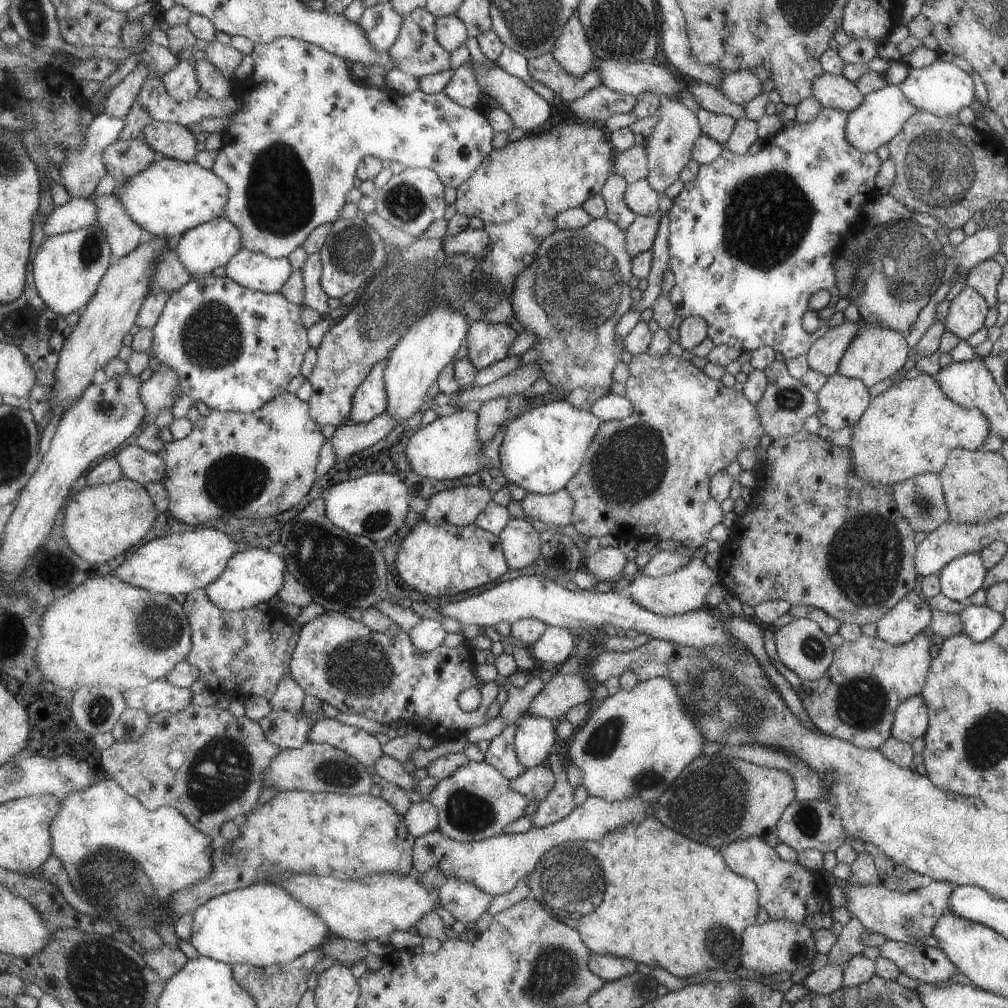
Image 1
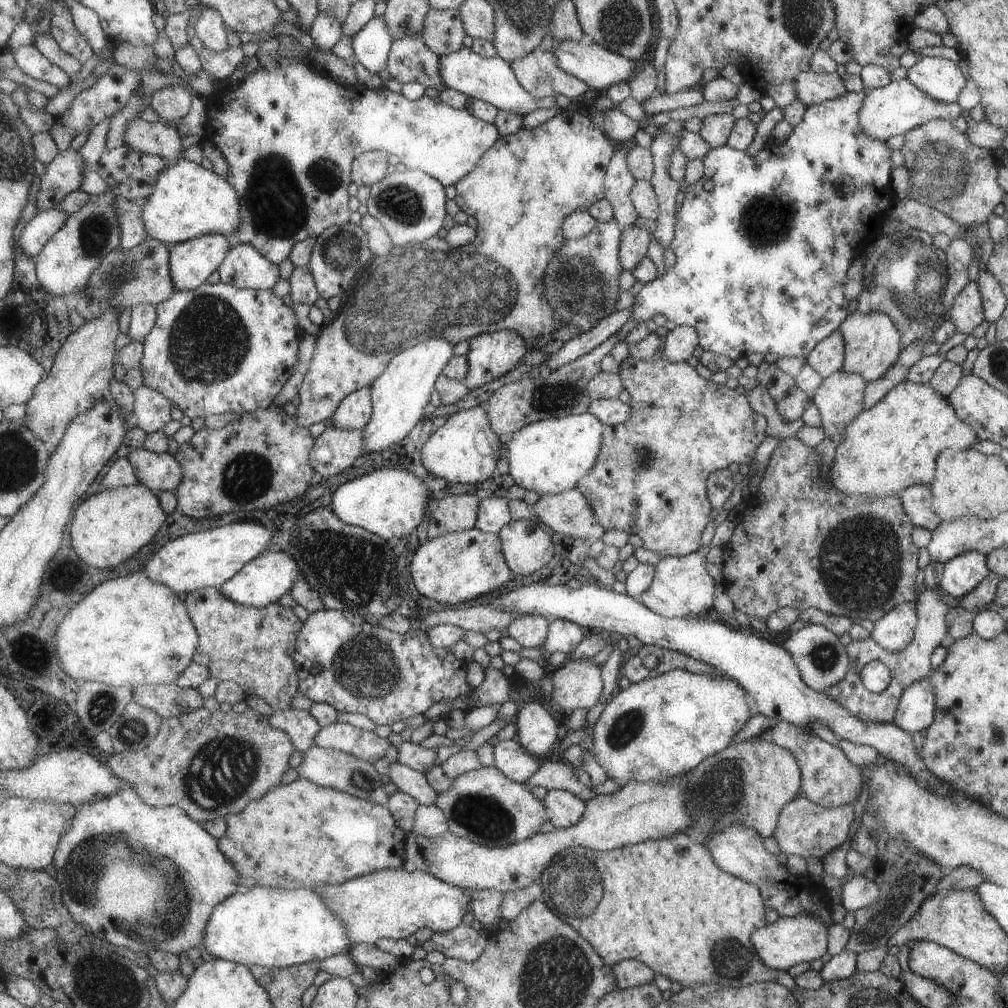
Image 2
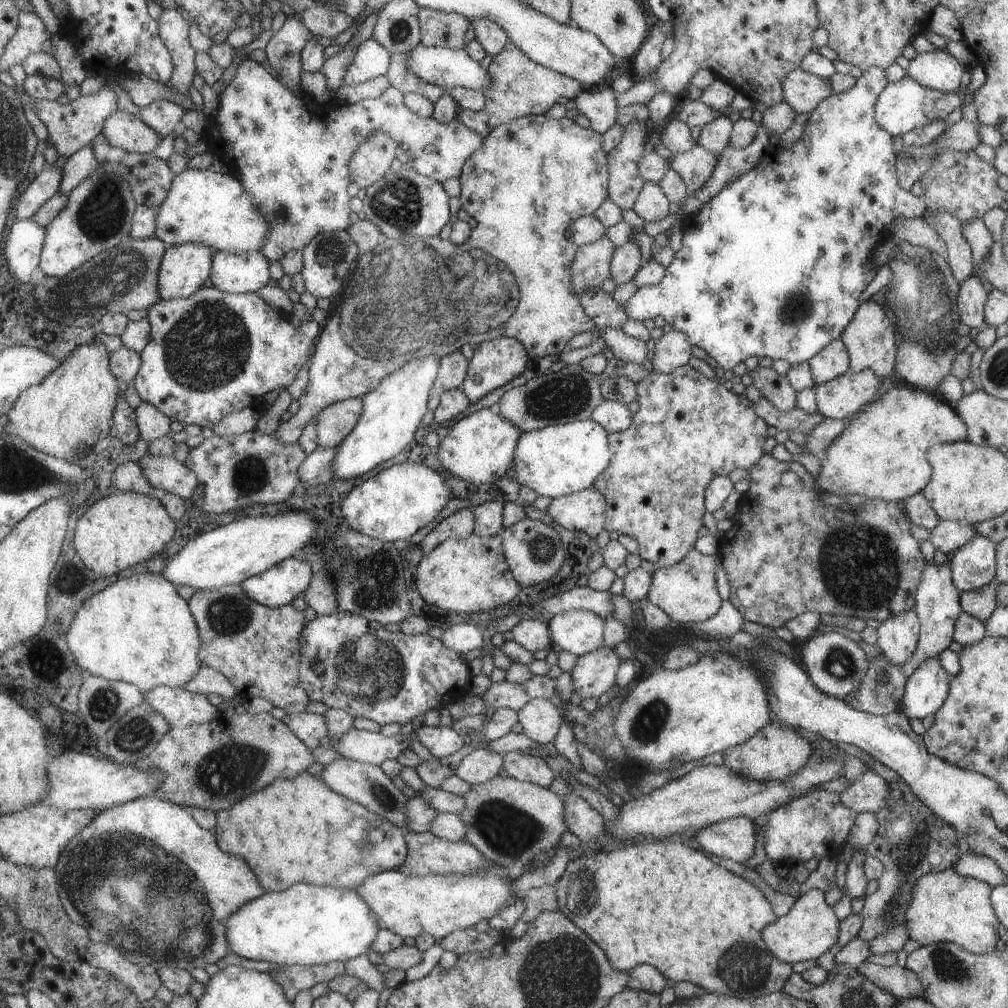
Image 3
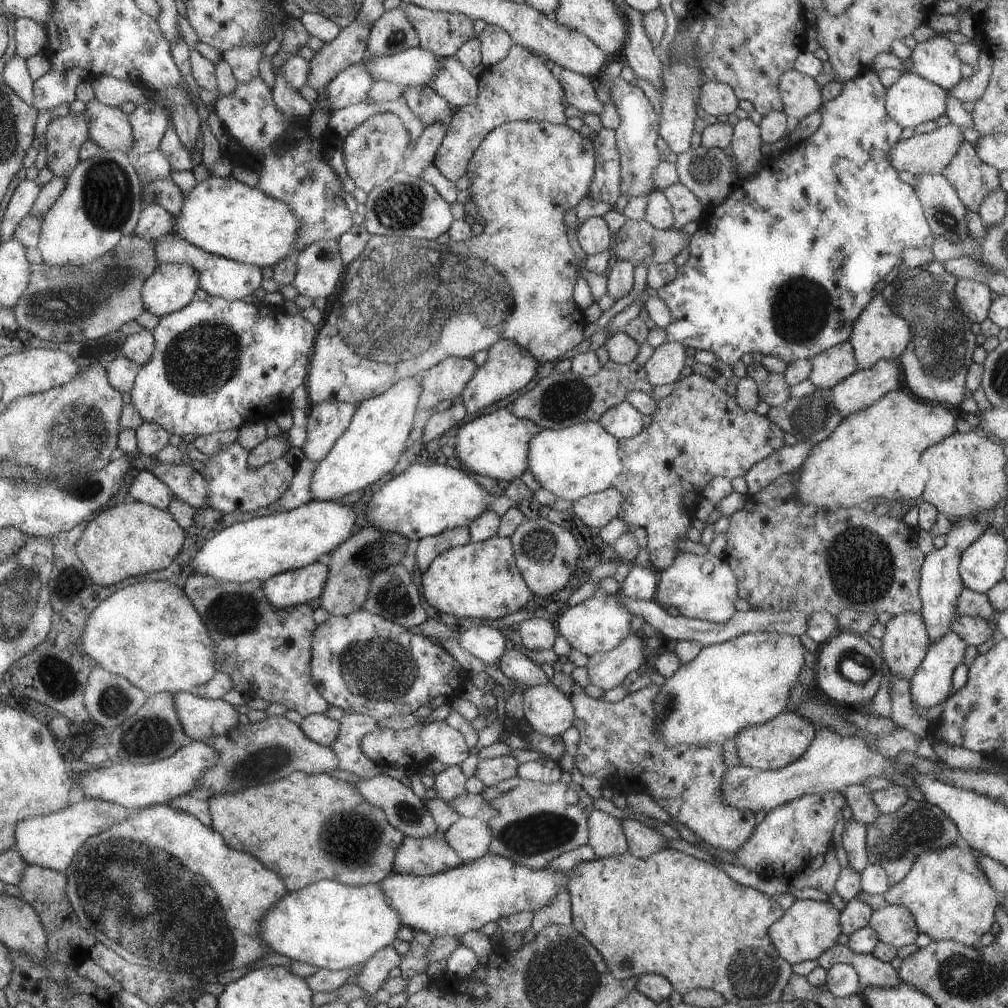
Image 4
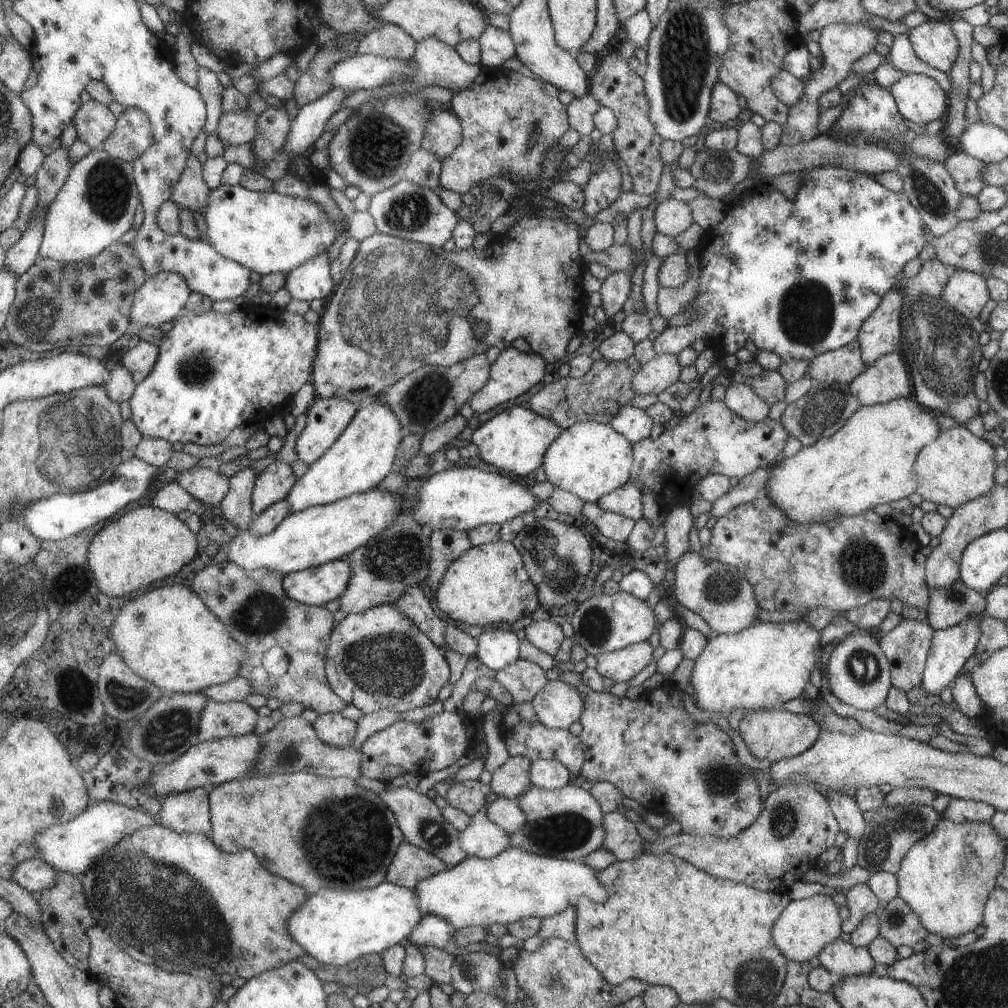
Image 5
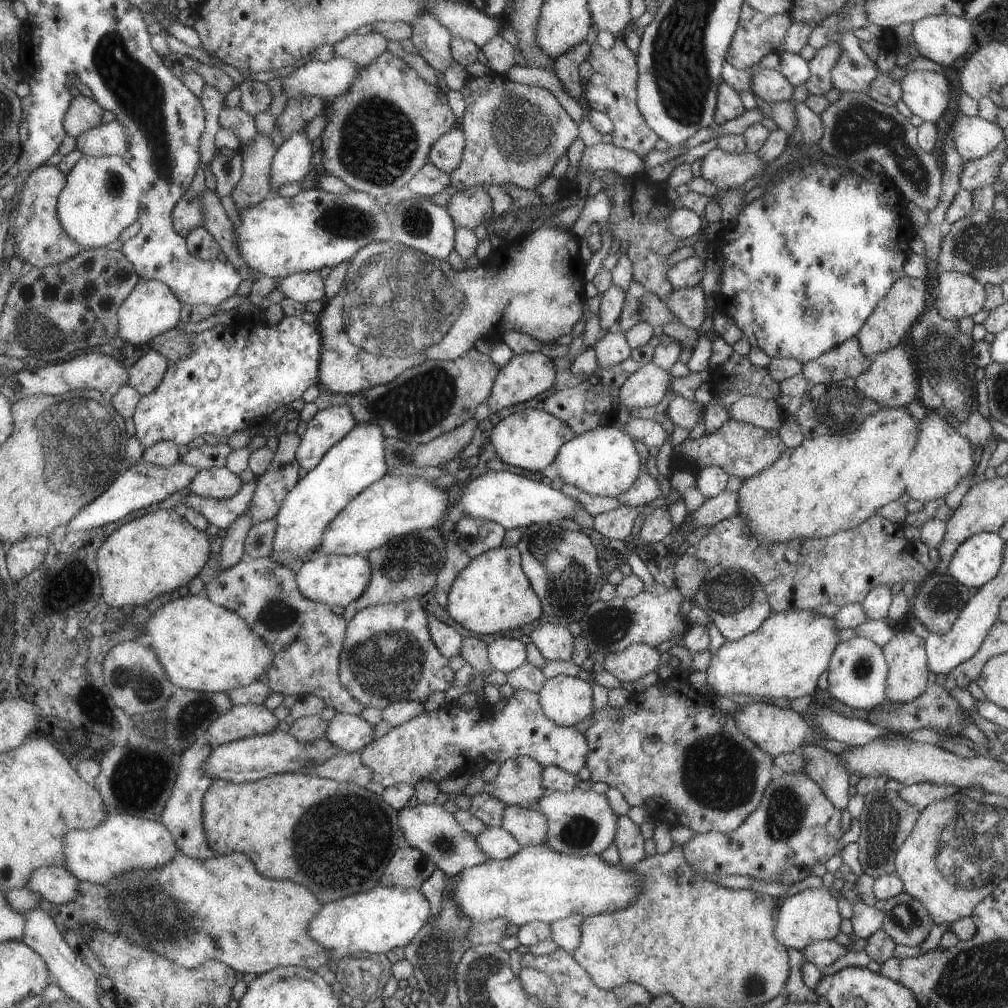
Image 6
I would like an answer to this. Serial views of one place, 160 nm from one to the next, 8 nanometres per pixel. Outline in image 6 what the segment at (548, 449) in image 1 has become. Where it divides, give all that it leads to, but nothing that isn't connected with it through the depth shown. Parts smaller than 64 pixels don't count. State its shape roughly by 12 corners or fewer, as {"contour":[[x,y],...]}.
{"contour":[[613,425],[575,434],[557,478],[616,497],[641,474],[631,440]]}

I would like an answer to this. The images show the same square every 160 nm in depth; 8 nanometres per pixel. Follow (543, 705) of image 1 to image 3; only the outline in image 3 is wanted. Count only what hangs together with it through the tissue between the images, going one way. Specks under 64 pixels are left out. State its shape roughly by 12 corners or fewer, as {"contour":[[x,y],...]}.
{"contour":[[610,647],[575,656],[570,677],[581,700],[615,682],[619,658]]}

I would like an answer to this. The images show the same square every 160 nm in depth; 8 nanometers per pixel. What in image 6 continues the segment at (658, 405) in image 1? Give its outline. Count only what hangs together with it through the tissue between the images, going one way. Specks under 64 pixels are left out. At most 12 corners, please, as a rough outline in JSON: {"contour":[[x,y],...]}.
{"contour":[[727,420],[672,447],[672,471],[758,475],[785,450],[775,429]]}

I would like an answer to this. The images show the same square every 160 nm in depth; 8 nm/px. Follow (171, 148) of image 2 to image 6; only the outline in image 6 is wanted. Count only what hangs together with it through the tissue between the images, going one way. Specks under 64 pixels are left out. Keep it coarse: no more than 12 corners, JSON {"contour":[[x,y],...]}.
{"contour":[[77,95],[64,116],[69,135],[101,124],[104,108],[95,97]]}

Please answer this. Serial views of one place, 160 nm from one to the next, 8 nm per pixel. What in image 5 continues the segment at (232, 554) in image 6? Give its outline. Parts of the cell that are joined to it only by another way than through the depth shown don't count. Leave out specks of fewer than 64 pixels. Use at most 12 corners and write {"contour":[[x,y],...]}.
{"contour":[[254,467],[231,478],[219,505],[239,533],[247,532],[255,514]]}

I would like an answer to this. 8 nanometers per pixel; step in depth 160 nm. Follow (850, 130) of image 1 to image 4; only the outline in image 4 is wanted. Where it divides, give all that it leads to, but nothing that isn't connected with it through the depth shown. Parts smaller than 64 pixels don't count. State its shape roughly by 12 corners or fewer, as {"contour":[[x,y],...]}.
{"contour":[[915,72],[886,88],[888,115],[914,128],[946,111],[946,89]]}

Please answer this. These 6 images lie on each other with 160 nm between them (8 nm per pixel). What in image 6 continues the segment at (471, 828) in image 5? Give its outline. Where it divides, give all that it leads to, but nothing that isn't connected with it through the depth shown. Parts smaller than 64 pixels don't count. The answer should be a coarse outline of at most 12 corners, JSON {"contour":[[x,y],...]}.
{"contour":[[503,828],[474,837],[491,859],[513,856],[520,844]]}

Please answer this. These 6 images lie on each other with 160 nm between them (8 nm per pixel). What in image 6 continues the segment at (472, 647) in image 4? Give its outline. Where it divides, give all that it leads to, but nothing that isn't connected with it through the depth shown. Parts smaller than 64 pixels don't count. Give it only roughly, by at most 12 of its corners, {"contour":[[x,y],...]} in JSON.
{"contour":[[499,638],[488,645],[488,661],[507,674],[526,662],[526,644]]}

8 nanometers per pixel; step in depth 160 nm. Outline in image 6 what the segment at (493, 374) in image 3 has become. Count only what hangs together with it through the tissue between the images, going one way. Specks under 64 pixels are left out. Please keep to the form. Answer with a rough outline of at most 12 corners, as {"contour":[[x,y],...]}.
{"contour":[[543,353],[514,354],[487,399],[490,413],[521,404],[555,382]]}

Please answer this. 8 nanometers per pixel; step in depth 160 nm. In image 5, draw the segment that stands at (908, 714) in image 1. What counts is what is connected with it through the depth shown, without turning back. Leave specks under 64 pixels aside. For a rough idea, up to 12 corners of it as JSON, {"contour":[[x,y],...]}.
{"contour":[[981,616],[937,629],[919,686],[939,694],[980,638]]}

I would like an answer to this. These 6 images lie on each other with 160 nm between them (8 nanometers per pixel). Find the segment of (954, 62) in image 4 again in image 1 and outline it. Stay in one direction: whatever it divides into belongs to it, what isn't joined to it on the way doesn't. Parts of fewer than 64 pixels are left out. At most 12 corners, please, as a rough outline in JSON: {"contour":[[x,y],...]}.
{"contour":[[939,57],[898,87],[917,110],[955,115],[973,100],[971,77]]}

